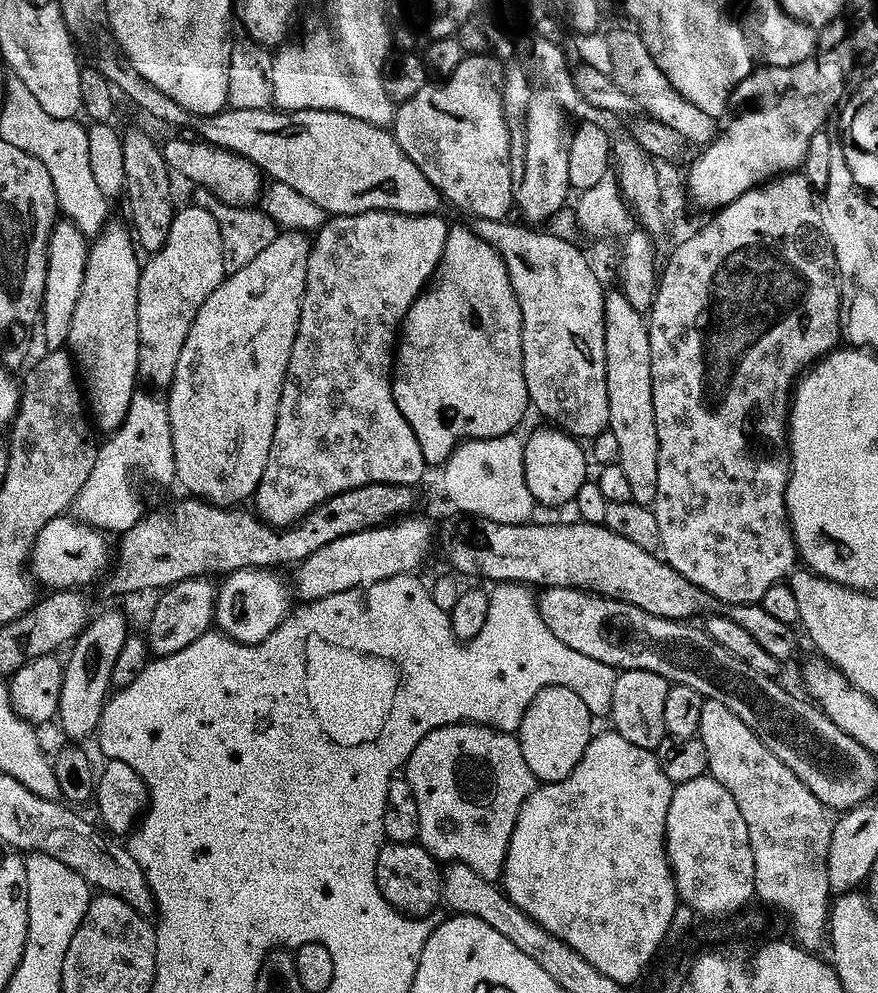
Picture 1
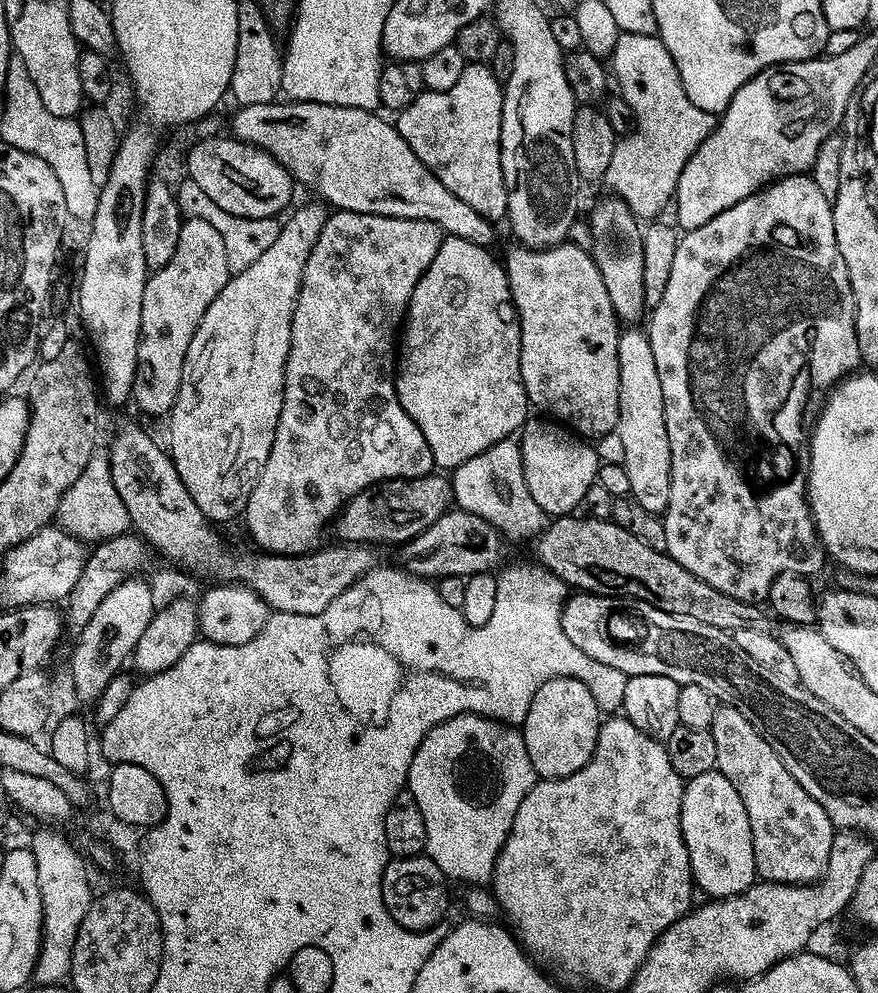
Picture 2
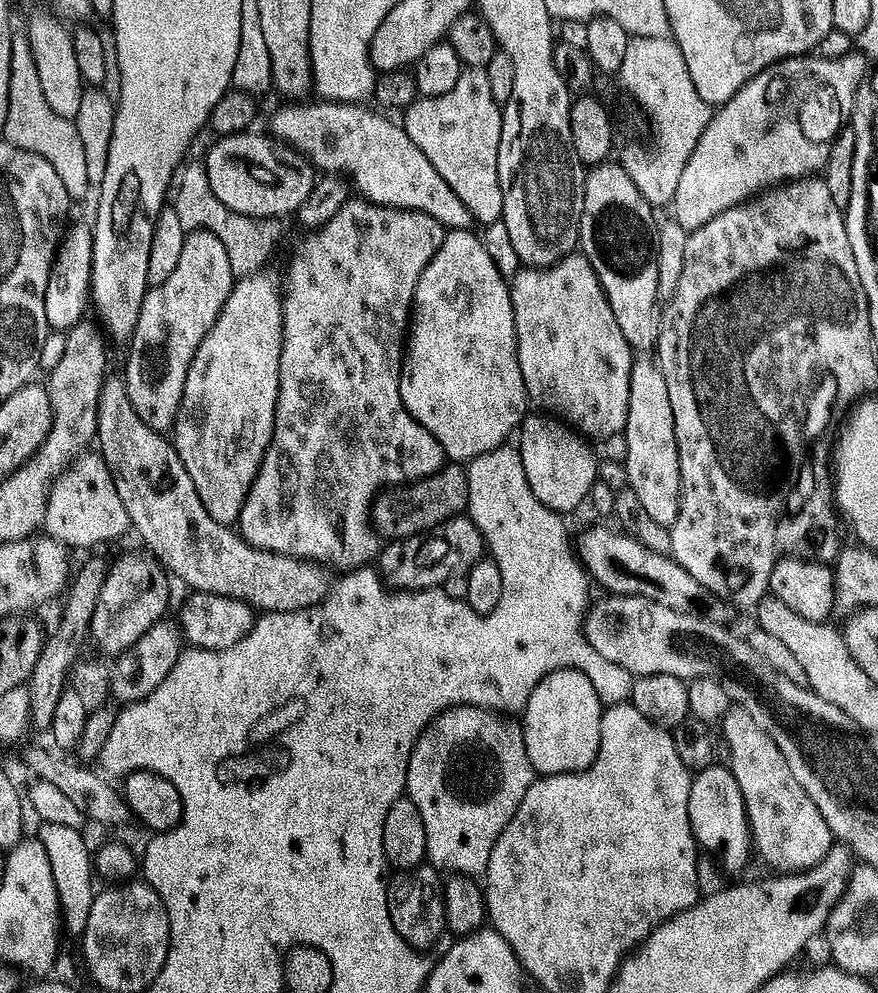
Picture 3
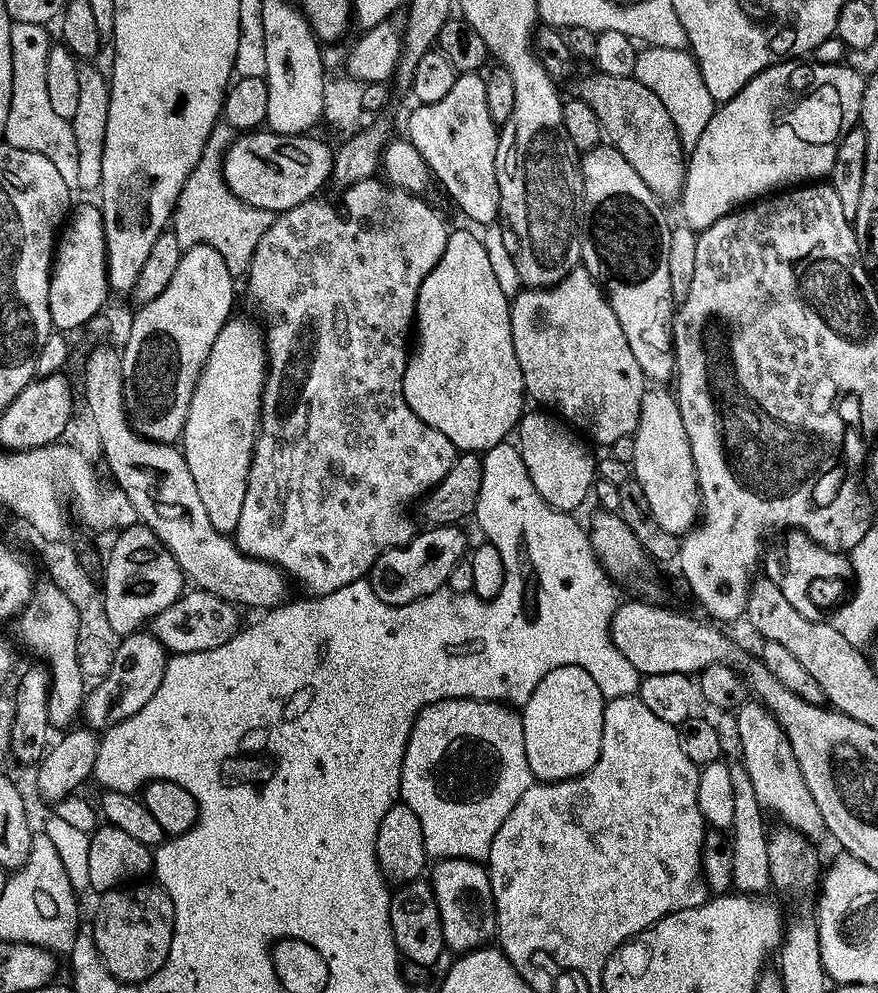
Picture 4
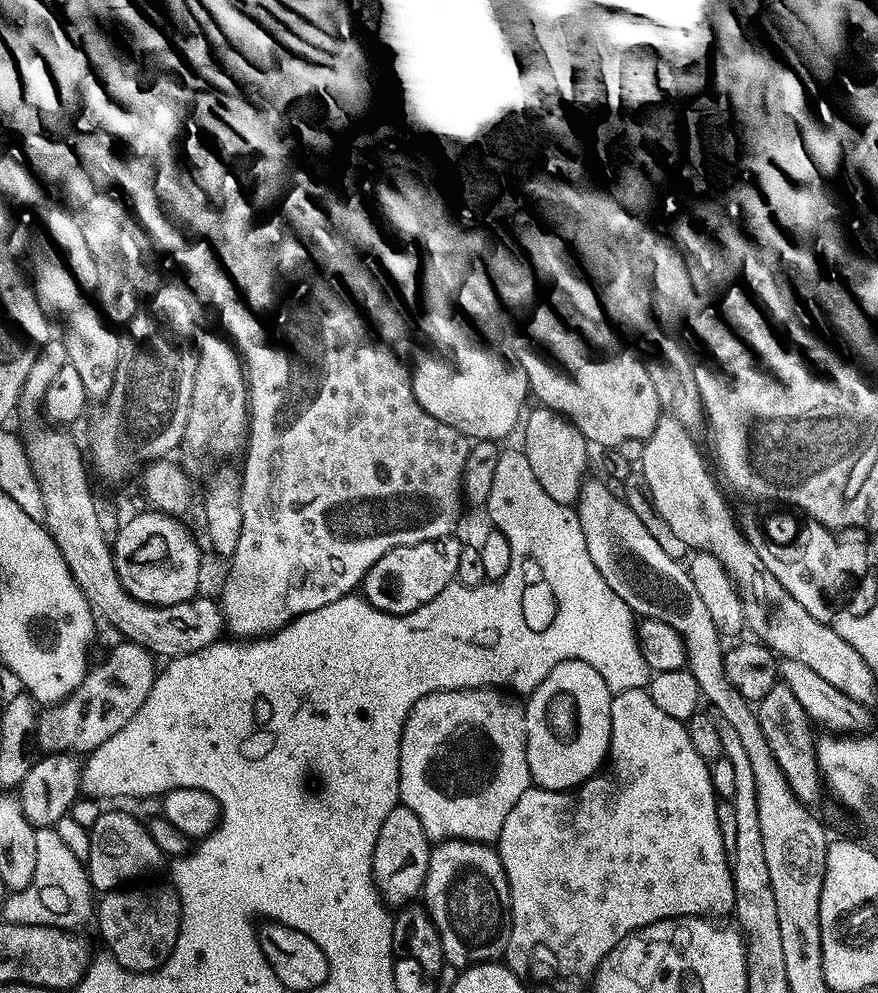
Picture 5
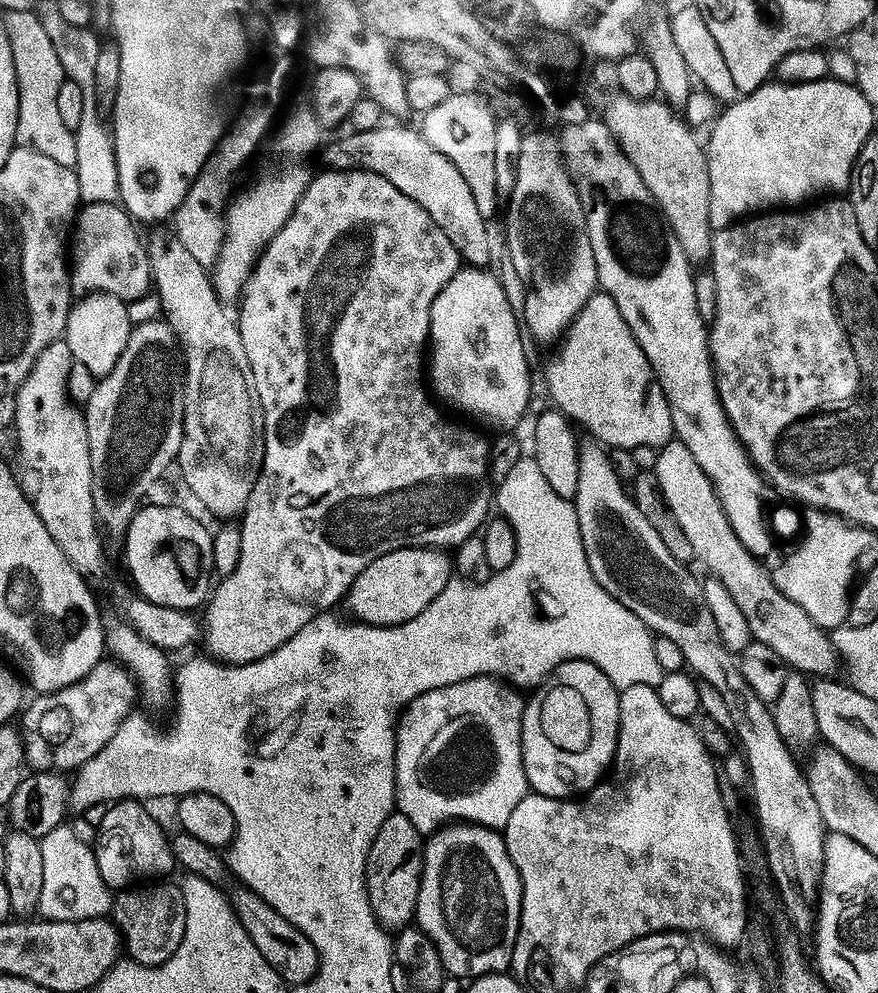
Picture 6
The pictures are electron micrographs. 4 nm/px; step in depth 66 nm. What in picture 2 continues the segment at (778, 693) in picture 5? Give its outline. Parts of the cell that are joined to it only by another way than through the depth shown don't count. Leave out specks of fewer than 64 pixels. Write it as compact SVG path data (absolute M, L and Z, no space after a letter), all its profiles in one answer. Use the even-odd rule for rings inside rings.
M724 716L716 720L715 717L714 735L716 745L720 748L724 776L730 778L730 782L734 782L734 790L738 790L742 806L746 806L746 818L750 818L757 877L770 884L815 884L824 875L828 865L834 835L834 825L826 810L822 810L822 806L818 806L818 802L814 802L814 798L806 794L806 790L779 761L778 754L755 729L746 727L744 720L734 718L730 721Z

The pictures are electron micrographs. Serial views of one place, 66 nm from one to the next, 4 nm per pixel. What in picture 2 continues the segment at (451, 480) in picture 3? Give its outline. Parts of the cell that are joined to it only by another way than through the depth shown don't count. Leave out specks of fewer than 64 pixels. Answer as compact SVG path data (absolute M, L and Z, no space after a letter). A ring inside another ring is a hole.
M444 474L409 476L402 480L379 480L344 503L334 521L334 528L340 531L339 539L344 542L365 546L403 546L425 532L431 524L438 522L438 518L442 518L442 514L449 511L453 504L452 482Z

